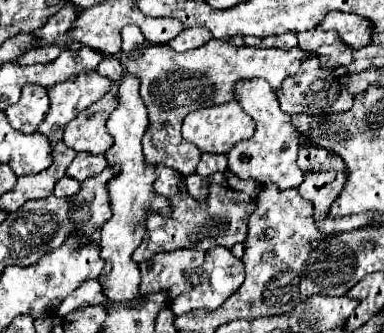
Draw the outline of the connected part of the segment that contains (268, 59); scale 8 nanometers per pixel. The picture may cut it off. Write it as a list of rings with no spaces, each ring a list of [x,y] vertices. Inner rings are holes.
[[[212,38],[200,48],[186,50],[186,52],[174,52],[168,44],[144,44],[138,50],[134,50],[128,60],[126,68],[130,74],[134,74],[140,80],[140,96],[148,108],[150,118],[150,132],[152,140],[148,140],[148,130],[142,138],[144,144],[144,156],[148,164],[166,164],[184,176],[196,174],[196,166],[200,162],[200,150],[194,148],[194,144],[186,142],[181,135],[181,126],[184,116],[198,108],[208,108],[216,104],[226,104],[236,100],[234,86],[240,80],[252,80],[262,78],[266,80],[274,92],[282,88],[282,82],[298,72],[298,66],[308,58],[306,52],[302,52],[298,46],[290,50],[280,48],[234,48],[228,42],[220,42]]]

